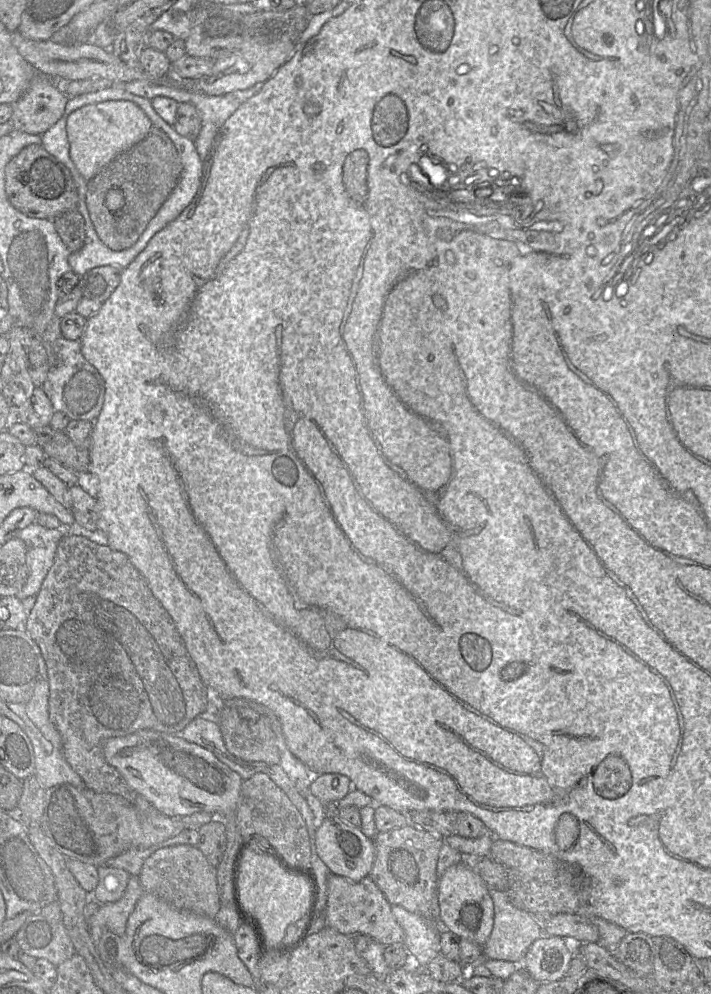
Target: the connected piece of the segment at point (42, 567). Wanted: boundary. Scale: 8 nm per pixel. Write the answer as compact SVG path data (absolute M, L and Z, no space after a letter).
M38 523L30 524L16 533L27 548L26 564L28 577L22 589L15 595L24 600L37 595L41 585L54 563L59 541L64 537L66 528L49 529Z

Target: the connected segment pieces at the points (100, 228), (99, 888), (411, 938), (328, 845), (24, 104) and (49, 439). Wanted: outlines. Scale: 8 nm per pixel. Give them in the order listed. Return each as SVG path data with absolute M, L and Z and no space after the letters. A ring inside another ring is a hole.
M153 125L144 139L119 154L87 181L85 204L99 239L113 251L132 247L172 194L181 171L182 163L175 145L165 132ZM115 188L123 191L125 205L121 210L111 212L106 195Z
M98 867L98 884L93 891L94 900L99 904L118 901L128 885L130 874L122 869Z
M391 905L392 914L404 931L404 945L412 963L418 968L425 968L440 954L440 921L429 920L409 912L401 906Z
M337 815L326 816L316 829L315 846L319 858L331 874L353 882L369 876L375 858L375 846L373 839L368 838L360 827L345 823Z
M38 73L26 92L12 103L10 121L16 130L42 135L63 116L68 99L52 78Z
M50 426L33 429L37 446L46 457L54 459L74 473L88 472L90 467L90 451L76 446L64 431L57 431Z

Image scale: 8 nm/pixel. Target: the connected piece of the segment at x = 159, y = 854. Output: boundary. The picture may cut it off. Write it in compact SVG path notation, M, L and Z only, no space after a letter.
M178 844L158 849L145 860L138 878L145 892L158 896L179 910L214 919L221 907L216 868L196 846Z

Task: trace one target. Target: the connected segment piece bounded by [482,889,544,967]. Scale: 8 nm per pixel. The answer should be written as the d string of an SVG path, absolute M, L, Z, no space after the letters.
M489 889L494 906L494 924L492 932L482 946L485 960L504 960L520 964L531 944L544 936L539 922L528 912L513 906L504 891Z

